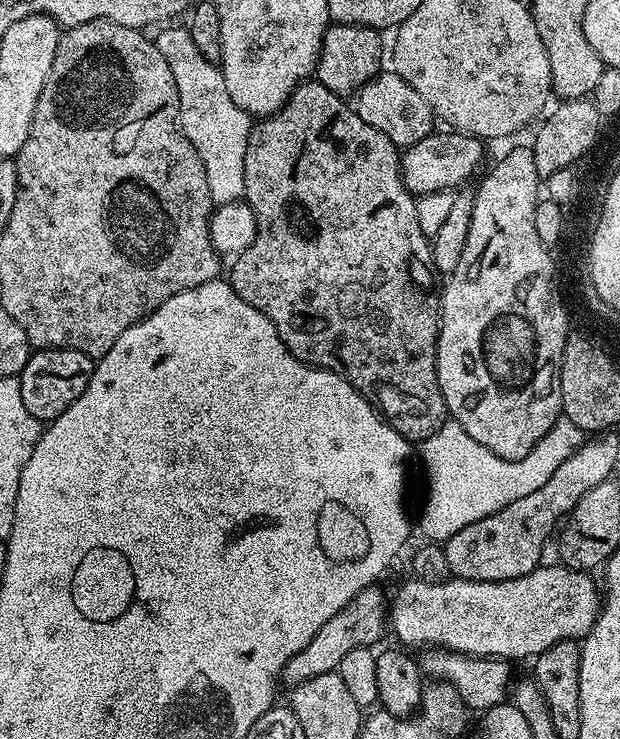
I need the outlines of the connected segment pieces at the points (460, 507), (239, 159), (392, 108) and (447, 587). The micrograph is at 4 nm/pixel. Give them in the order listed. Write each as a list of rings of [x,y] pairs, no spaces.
[[[563,418],[557,420],[555,426],[544,435],[536,445],[521,460],[503,460],[501,456],[495,456],[486,446],[478,446],[462,426],[455,422],[446,422],[437,432],[430,434],[419,445],[420,456],[424,459],[424,476],[428,479],[428,489],[424,492],[424,505],[420,508],[420,524],[418,520],[418,532],[432,542],[448,540],[462,526],[470,526],[506,506],[510,502],[518,502],[518,498],[526,498],[526,494],[534,494],[538,486],[546,486],[550,474],[570,458],[570,454],[576,451],[586,439],[585,433],[581,432],[574,422]]]
[[[164,26],[154,39],[162,58],[170,62],[170,74],[174,74],[174,86],[178,86],[180,130],[198,150],[202,166],[206,166],[206,186],[210,186],[213,205],[234,203],[244,194],[244,163],[246,142],[252,133],[253,117],[238,107],[226,91],[224,70],[215,60],[207,60],[198,50],[187,27]]]
[[[391,70],[381,71],[379,76],[367,80],[355,93],[354,107],[362,122],[370,122],[374,130],[382,130],[394,142],[397,148],[403,150],[414,142],[422,142],[434,130],[434,113],[432,107],[404,79]]]
[[[563,566],[535,568],[522,578],[510,578],[502,582],[458,580],[449,578],[438,582],[426,582],[408,578],[390,596],[390,632],[397,636],[401,645],[409,649],[431,646],[436,650],[461,652],[467,656],[495,656],[498,660],[517,662],[541,656],[550,646],[562,640],[579,641],[588,635],[600,614],[602,592],[591,580],[587,571],[576,571]]]

